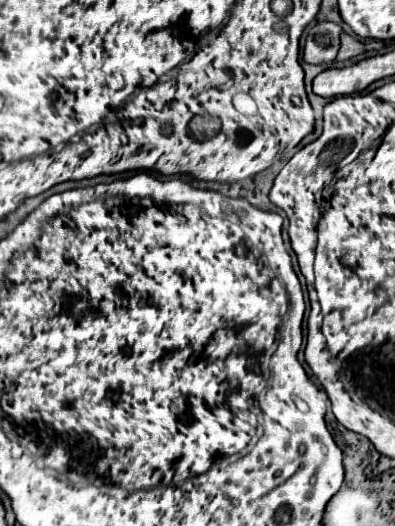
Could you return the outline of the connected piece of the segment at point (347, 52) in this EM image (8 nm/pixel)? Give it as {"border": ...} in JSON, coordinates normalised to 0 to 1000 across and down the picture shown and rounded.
{"border":[[[861,63],[861,97],[856,97],[851,116],[871,120],[871,116],[886,116],[886,112],[916,108],[916,105],[927,105],[922,82],[911,82],[906,74],[896,74],[896,70],[876,67],[876,63]]]}

